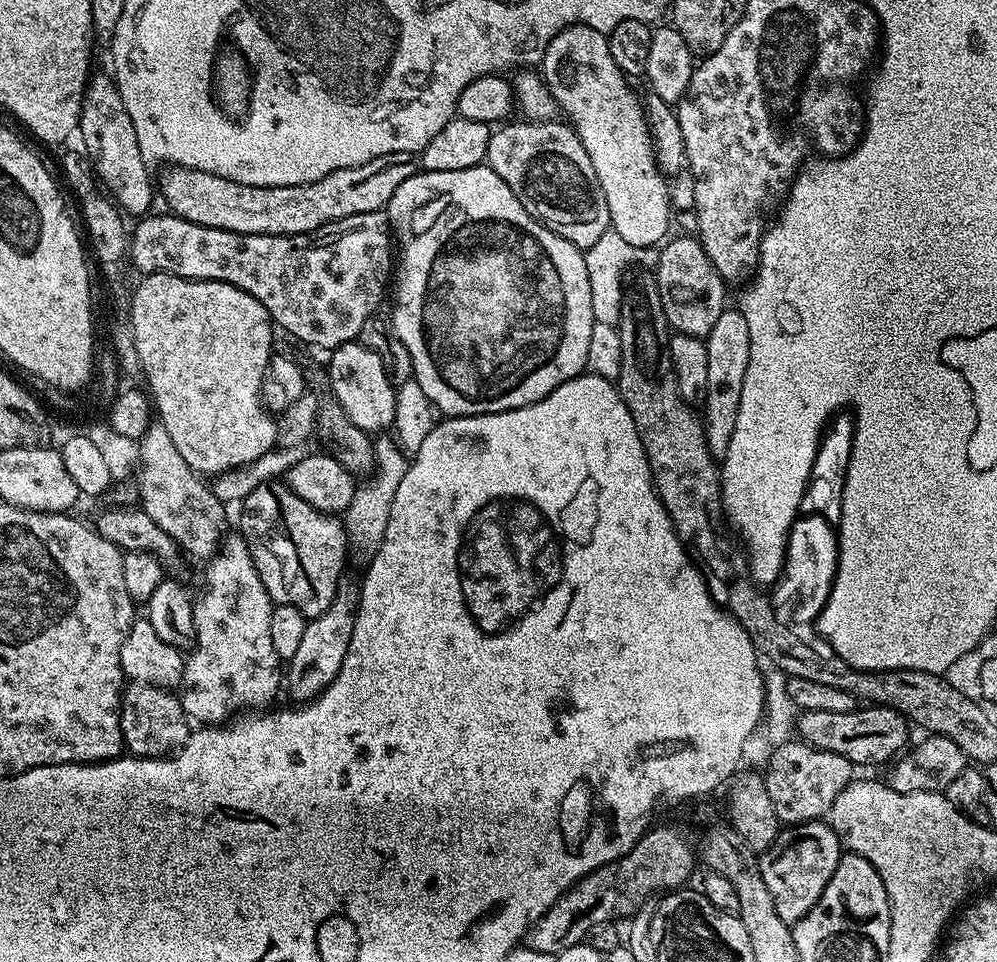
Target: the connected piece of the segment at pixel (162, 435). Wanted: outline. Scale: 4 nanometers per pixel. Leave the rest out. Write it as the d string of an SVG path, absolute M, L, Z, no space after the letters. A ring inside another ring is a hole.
M158 422L148 425L146 434L139 441L138 471L134 480L140 483L140 500L144 512L162 526L175 542L181 553L189 552L201 562L207 562L217 555L226 535L224 510L226 504L219 500L211 487L178 454L166 426ZM140 470L140 473L139 473ZM205 483L205 485L203 484Z

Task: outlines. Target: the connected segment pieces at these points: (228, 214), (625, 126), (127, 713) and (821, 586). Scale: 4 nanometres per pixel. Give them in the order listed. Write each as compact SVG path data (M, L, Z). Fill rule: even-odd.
M413 153L382 154L375 156L370 162L362 162L362 166L339 168L326 178L318 178L314 182L306 182L298 186L250 186L242 182L234 182L230 178L218 178L218 174L206 174L193 168L169 167L164 177L158 180L158 192L164 195L168 203L167 211L174 216L194 222L198 226L210 226L230 230L238 234L258 234L259 236L297 236L318 230L335 220L350 218L350 214L366 214L381 211L387 205L394 190L406 182L406 178L415 176L418 171L418 160Z
M572 24L562 29L550 42L550 46L546 46L542 75L548 89L554 94L559 111L568 115L567 123L582 142L586 154L590 154L594 174L598 174L598 186L602 186L602 194L606 194L606 206L610 206L610 228L617 231L630 246L657 247L669 235L668 223L672 220L669 181L656 165L656 146L652 142L645 105L628 85L629 77L614 62L608 36L585 24Z
M129 683L120 693L120 721L125 749L133 756L167 756L180 749L190 735L190 721L180 704L179 695L175 691L149 684Z
M810 514L810 518L796 518L796 522L792 522L790 526L794 526L792 538L786 541L790 548L788 552L784 552L782 571L770 588L771 611L785 622L817 622L820 619L820 602L826 596L832 570L843 562L842 524L839 520L828 520Z

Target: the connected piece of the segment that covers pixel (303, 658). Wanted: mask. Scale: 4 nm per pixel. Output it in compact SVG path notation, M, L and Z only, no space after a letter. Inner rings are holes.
M351 574L341 576L334 602L322 614L309 619L294 658L286 664L286 692L288 688L289 694L296 699L293 701L307 702L319 696L338 674L354 634L356 607L360 605L360 585L361 581L357 577L355 580Z

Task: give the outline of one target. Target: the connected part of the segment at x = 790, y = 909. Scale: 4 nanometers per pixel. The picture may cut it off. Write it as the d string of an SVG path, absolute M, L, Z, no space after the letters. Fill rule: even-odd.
M823 819L793 824L781 831L759 857L758 863L762 882L766 882L766 890L770 890L770 898L774 898L774 910L778 910L778 918L782 918L782 922L791 926L810 914L814 902L822 898L822 890L826 890L841 855L842 841L831 823Z

